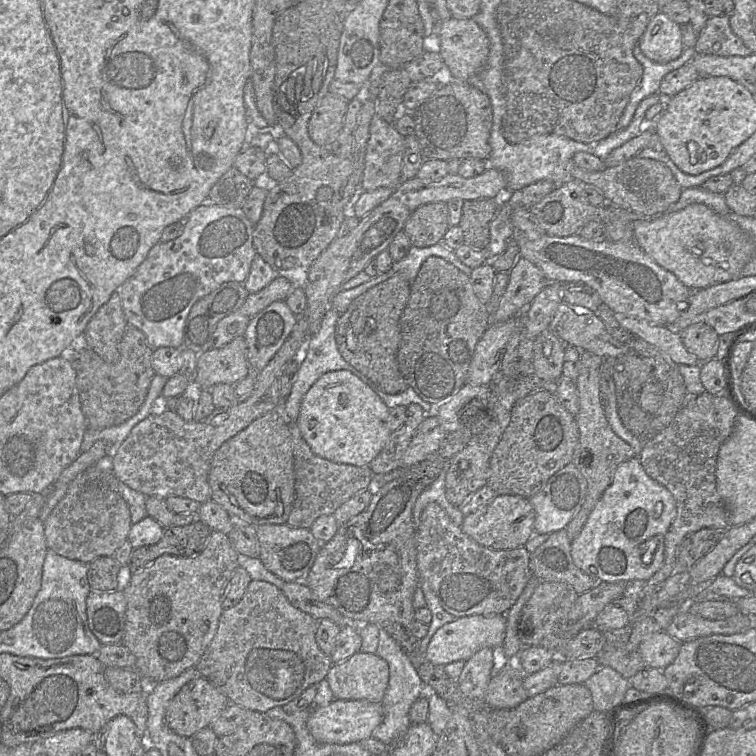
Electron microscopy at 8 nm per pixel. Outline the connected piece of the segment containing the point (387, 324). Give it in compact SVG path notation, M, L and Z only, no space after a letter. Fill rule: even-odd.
M396 273L356 297L347 310L340 314L335 327L337 348L345 361L373 381L383 392L395 395L407 389L408 385L400 373L397 352L400 343L399 321L408 302L411 283L405 274Z

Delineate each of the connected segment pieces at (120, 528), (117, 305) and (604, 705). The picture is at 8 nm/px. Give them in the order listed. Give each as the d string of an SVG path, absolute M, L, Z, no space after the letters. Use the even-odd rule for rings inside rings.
M84 471L71 481L67 493L45 520L44 534L48 549L68 559L88 564L101 556L114 556L116 550L128 540L131 526L129 506L119 492L102 484L95 477L90 477Z
M118 292L103 304L88 322L83 337L85 347L112 363L119 358L119 344L128 326Z
M608 666L600 668L583 683L591 692L593 707L596 711L608 712L624 701L630 680Z

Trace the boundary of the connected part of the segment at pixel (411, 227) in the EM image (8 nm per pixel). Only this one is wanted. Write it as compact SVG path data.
M433 202L417 208L407 219L403 231L412 246L425 248L442 242L448 228L447 203Z

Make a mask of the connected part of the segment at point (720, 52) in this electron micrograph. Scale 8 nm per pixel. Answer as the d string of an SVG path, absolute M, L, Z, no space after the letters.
M727 15L709 17L704 28L698 33L696 54L722 57L752 54L743 41L732 31Z

